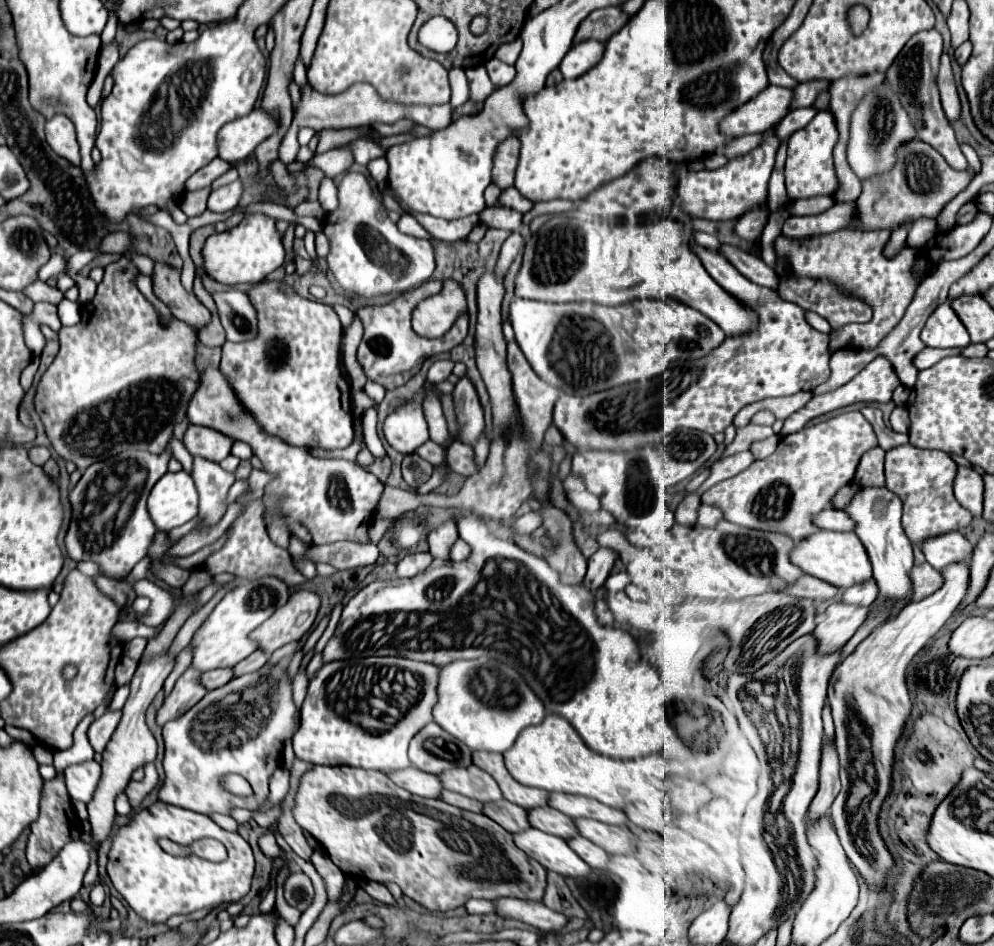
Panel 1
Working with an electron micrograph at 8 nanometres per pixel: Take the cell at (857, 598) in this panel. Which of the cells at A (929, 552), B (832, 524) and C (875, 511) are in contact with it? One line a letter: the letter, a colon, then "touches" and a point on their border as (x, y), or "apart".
A: apart
B: apart
C: touches (878, 588)

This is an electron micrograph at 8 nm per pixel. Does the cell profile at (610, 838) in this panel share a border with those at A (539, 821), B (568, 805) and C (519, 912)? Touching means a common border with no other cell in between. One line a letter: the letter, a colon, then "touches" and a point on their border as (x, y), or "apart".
A: touches (575, 827)
B: touches (587, 818)
C: apart

